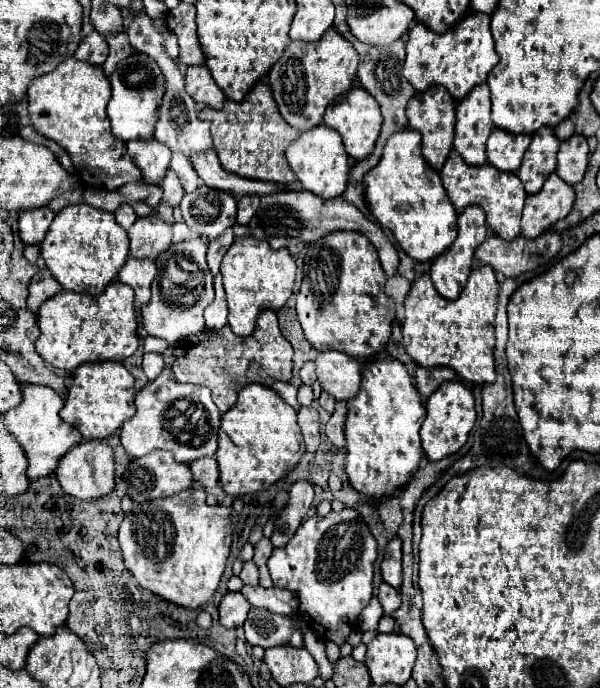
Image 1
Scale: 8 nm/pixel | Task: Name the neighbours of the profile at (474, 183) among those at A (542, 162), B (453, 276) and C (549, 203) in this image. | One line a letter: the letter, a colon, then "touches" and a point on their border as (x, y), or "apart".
A: touches (522, 182)
B: touches (480, 208)
C: touches (521, 213)

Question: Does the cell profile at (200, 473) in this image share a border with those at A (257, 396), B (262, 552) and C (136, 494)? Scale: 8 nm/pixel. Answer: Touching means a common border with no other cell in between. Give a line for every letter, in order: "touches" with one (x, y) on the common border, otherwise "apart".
A: touches (217, 469)
B: apart
C: touches (191, 471)

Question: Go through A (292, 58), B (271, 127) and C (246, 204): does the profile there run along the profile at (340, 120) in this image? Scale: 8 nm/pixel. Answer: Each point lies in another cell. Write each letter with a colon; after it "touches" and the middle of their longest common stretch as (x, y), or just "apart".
A: touches (332, 101)
B: apart
C: apart

